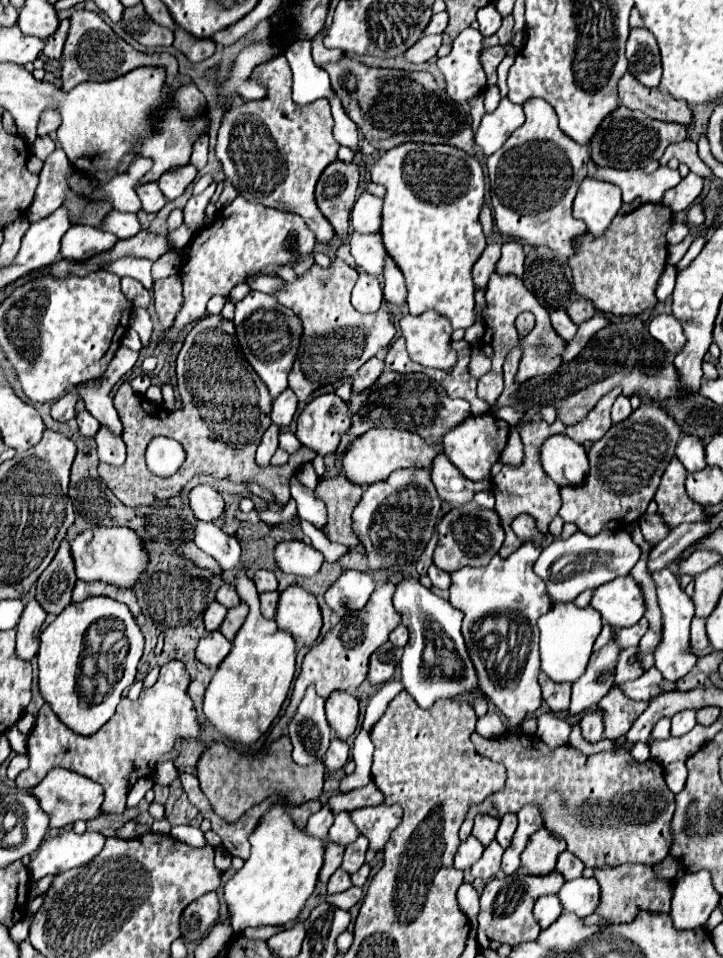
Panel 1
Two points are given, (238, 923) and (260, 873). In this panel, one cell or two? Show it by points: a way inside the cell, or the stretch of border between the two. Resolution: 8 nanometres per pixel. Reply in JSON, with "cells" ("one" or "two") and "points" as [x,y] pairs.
{"cells":"one","points":[[258,898]]}

